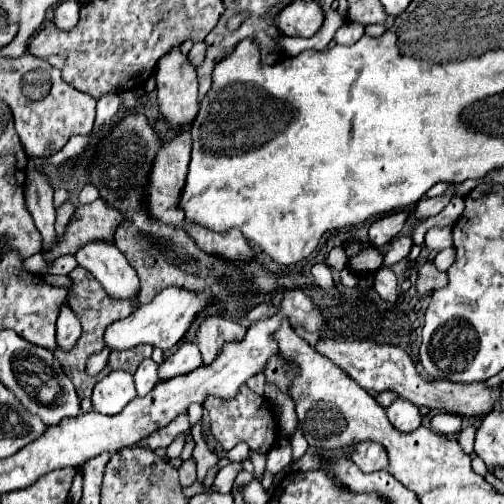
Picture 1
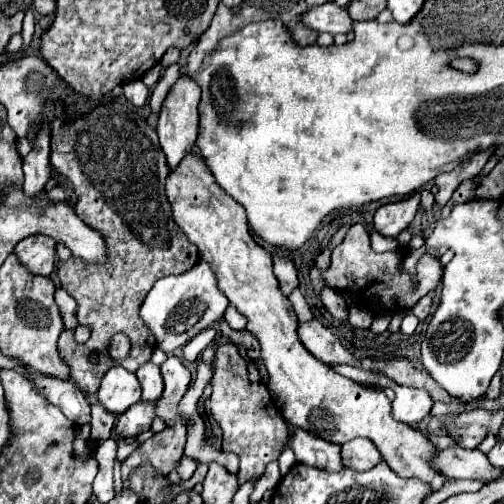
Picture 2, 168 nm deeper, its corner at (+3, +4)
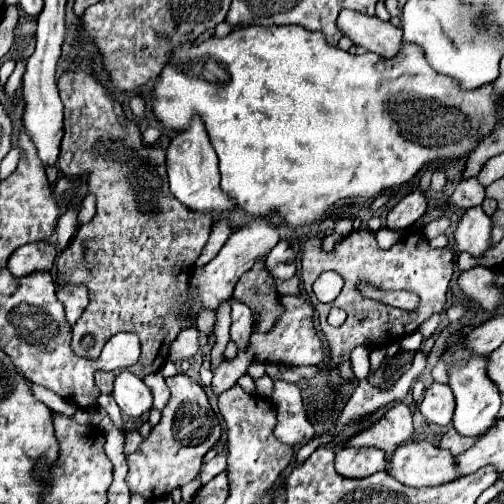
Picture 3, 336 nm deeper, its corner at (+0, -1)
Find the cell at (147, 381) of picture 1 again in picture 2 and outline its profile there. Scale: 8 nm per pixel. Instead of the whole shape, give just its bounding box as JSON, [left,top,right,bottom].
[136,361,164,401]

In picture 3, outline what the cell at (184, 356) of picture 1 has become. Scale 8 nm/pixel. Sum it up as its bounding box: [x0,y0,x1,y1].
[127,374,221,500]

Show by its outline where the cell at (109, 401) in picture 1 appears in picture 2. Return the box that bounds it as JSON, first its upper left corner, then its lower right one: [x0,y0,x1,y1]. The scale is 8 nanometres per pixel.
[98,365,140,413]

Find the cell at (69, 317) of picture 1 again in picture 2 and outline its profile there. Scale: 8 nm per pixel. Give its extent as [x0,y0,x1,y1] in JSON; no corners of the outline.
[56,289,78,329]

